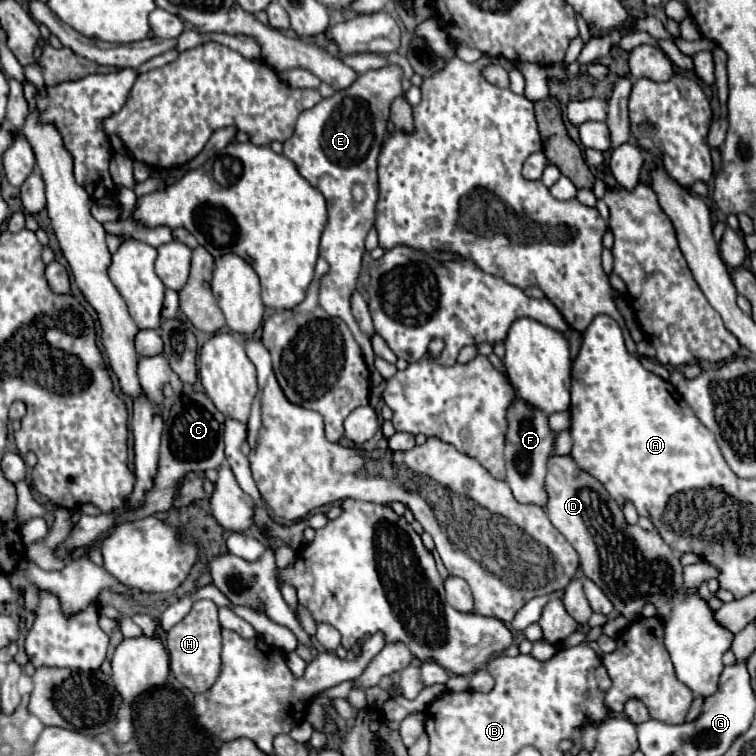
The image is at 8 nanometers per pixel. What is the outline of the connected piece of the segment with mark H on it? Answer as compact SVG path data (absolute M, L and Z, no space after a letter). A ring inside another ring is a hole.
M198 600L190 614L172 626L166 634L166 648L170 656L170 670L180 684L190 692L206 692L220 674L220 624L218 624L218 606L212 600Z

